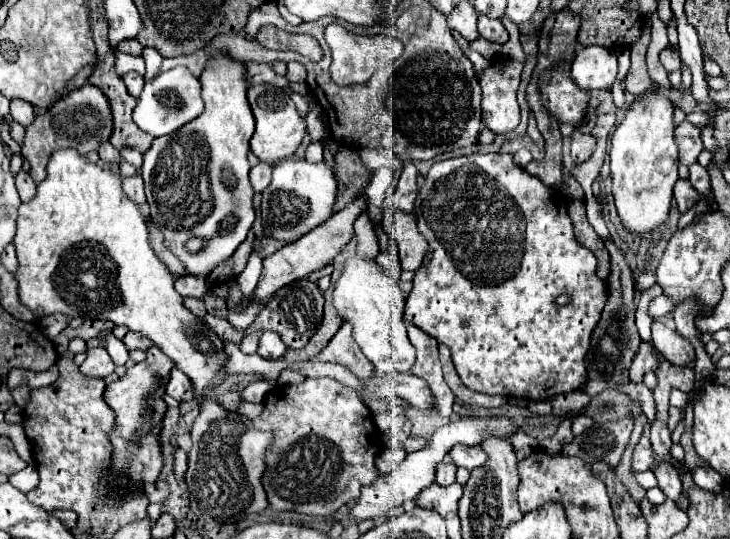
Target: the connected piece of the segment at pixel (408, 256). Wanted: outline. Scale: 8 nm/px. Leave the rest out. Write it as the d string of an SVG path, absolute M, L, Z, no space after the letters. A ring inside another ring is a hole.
M395 213L395 241L399 245L399 257L405 271L417 271L427 251L425 239L417 231L417 219L405 217L403 213Z

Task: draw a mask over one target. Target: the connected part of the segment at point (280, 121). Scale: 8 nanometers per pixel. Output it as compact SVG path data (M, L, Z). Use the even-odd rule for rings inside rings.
M255 83L247 91L247 99L249 99L251 111L257 121L257 129L251 137L251 151L265 163L273 163L277 159L291 157L297 151L297 147L301 145L301 141L305 137L305 129L307 129L305 117L299 115L291 97L283 89L271 85L271 83Z

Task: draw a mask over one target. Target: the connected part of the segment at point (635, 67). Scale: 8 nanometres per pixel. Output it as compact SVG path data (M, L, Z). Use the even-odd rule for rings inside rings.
M647 21L643 37L631 47L631 67L629 67L629 73L623 81L625 91L635 95L635 97L645 93L651 87L651 77L649 77L647 65L645 65L645 51L649 45L649 27L651 27L651 23Z

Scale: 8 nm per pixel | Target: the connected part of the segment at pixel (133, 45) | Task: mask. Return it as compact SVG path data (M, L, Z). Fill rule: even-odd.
M127 39L127 41L121 41L121 43L117 45L117 49L119 49L121 53L127 53L127 55L141 55L143 45L141 45L139 41L135 41L135 39Z

